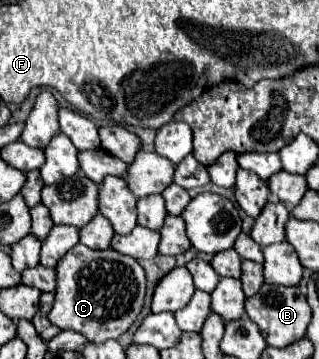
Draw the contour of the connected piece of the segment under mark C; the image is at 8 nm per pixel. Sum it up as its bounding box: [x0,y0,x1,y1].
[47,244,145,342]

